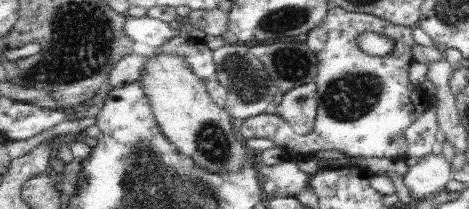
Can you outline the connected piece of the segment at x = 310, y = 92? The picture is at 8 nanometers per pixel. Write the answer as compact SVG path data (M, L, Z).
M301 84L285 92L277 106L277 115L287 121L299 135L312 132L318 112L316 84Z

